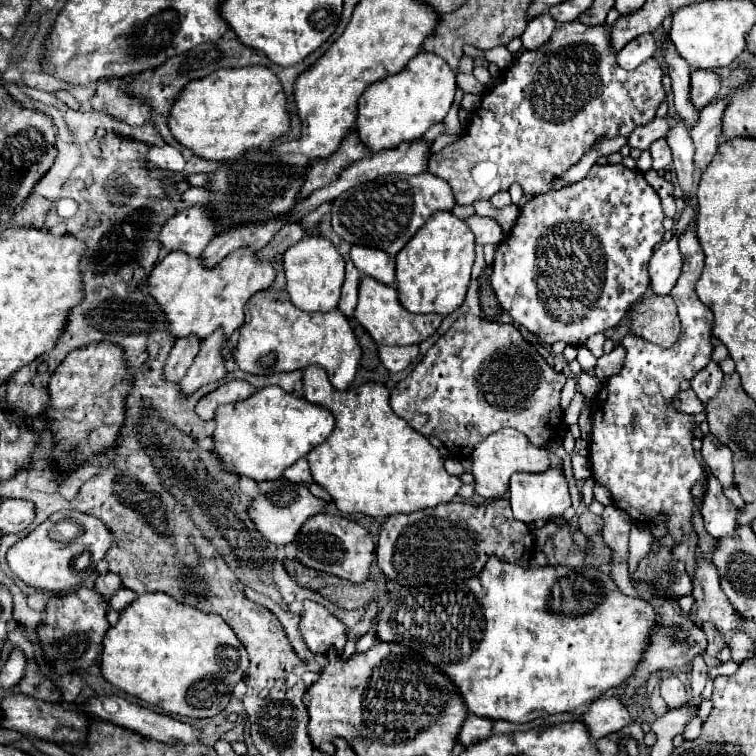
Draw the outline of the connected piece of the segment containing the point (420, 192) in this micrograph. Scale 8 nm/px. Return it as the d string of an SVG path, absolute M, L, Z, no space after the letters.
M429 171L407 177L377 177L375 181L361 183L341 193L333 201L333 231L351 245L373 247L395 255L421 229L429 215L435 211L451 211L453 205L455 199L451 187Z

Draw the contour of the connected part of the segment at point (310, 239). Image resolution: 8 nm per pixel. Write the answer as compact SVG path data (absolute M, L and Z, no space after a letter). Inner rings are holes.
M305 235L297 245L283 255L287 291L295 307L303 311L333 311L337 309L341 285L345 279L345 259L335 245L321 235Z

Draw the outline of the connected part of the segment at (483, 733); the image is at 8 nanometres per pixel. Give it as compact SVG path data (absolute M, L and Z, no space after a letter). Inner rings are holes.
M475 715L467 717L459 731L459 743L463 743L467 747L467 745L487 739L491 735L491 725L493 725L493 721L487 721L483 717L475 717Z

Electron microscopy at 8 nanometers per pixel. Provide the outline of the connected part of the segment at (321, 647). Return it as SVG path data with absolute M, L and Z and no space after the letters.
M303 601L303 613L299 621L299 631L311 653L327 653L327 649L343 651L347 643L345 625L335 619L323 605L315 601Z

